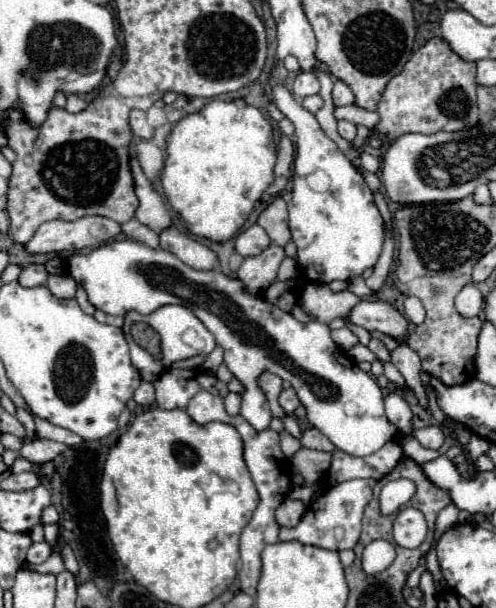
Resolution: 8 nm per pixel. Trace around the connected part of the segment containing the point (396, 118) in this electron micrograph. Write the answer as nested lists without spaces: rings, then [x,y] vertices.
[[[433,37],[415,51],[405,69],[387,83],[377,109],[381,121],[375,129],[391,143],[405,133],[431,135],[437,131],[461,131],[473,127],[479,123],[475,89],[475,63],[459,59],[441,37]]]

